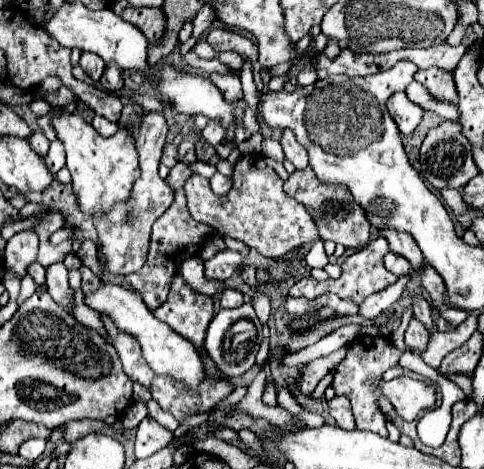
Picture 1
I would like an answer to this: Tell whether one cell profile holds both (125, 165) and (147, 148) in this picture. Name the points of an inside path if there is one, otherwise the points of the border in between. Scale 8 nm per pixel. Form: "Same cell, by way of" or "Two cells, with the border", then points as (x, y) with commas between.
Two cells, with the border (100, 214), (106, 214), (115, 204), (127, 201), (130, 198), (133, 184), (140, 176), (135, 138)

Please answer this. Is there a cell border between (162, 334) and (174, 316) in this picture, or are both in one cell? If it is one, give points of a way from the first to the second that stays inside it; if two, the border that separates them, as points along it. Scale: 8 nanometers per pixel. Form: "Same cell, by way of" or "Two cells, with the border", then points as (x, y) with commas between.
Two cells, with the border (153, 312), (158, 319), (167, 323), (176, 333), (188, 339), (198, 350), (198, 353), (201, 353)

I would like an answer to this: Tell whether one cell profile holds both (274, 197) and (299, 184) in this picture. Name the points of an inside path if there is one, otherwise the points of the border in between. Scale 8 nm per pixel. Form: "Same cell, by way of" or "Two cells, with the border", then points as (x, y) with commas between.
Two cells, with the border (284, 181), (284, 193), (287, 193), (292, 199), (304, 205), (308, 210), (318, 228), (319, 238)

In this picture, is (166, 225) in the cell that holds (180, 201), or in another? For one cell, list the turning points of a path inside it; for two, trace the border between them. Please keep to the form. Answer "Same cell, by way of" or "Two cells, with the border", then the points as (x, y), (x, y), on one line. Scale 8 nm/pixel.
Same cell, by way of (173, 213)

